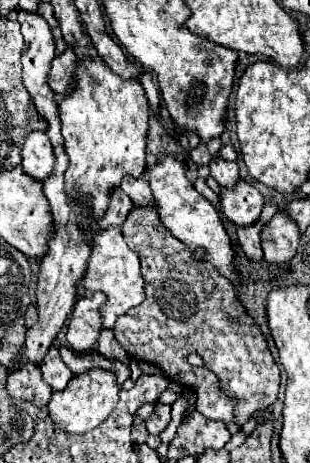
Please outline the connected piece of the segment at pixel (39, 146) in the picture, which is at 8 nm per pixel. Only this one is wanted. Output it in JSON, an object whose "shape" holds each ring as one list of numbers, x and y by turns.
{"shape":[[35,131,27,135,27,141,23,143,23,169,27,175,43,181,49,177,55,163,53,147,45,131]]}

